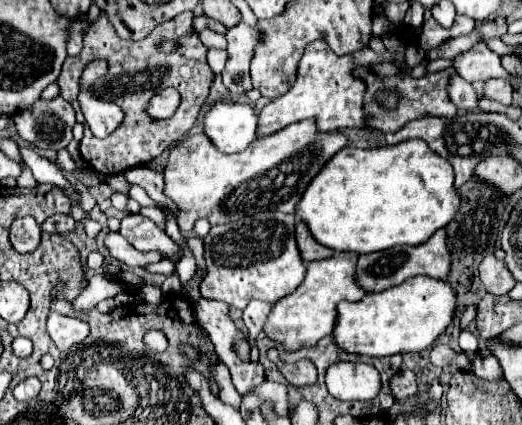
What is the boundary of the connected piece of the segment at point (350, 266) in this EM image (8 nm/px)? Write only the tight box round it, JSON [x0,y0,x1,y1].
[263,252,367,352]

